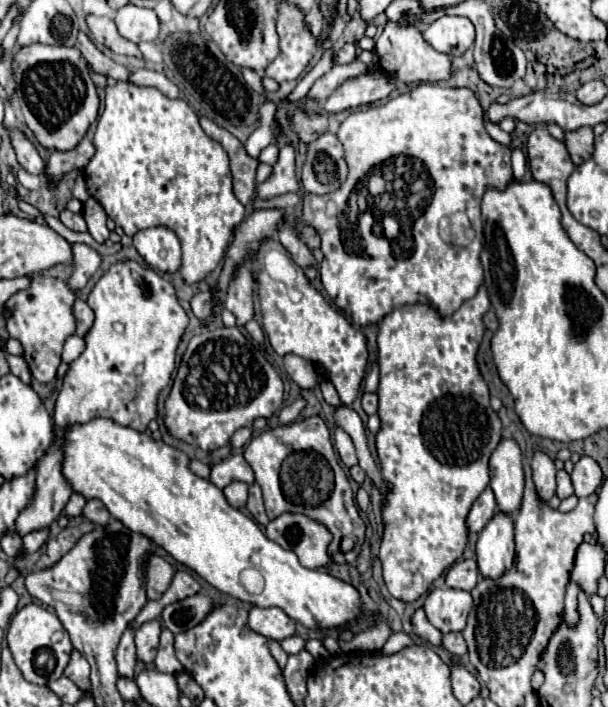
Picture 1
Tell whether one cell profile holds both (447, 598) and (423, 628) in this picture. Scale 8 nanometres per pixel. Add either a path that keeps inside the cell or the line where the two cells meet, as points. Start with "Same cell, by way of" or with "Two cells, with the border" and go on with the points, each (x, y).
Two cells, with the border (423, 608), (426, 612), (428, 621), (430, 621), (430, 623), (432, 623), (432, 625), (434, 625), (436, 629), (439, 629), (443, 634)

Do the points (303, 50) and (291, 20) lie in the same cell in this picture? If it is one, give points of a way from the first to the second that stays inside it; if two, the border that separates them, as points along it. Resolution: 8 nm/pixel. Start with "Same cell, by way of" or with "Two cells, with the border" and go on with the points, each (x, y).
Same cell, by way of (301, 34)

